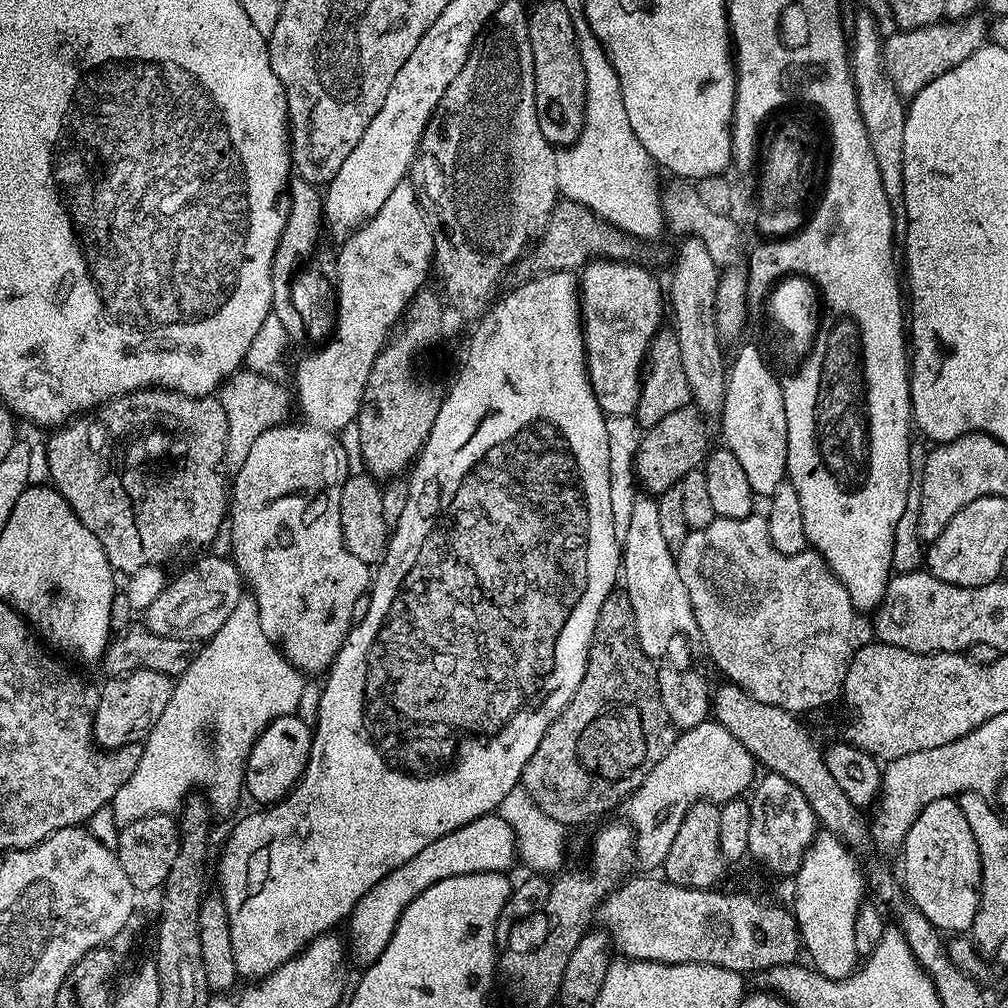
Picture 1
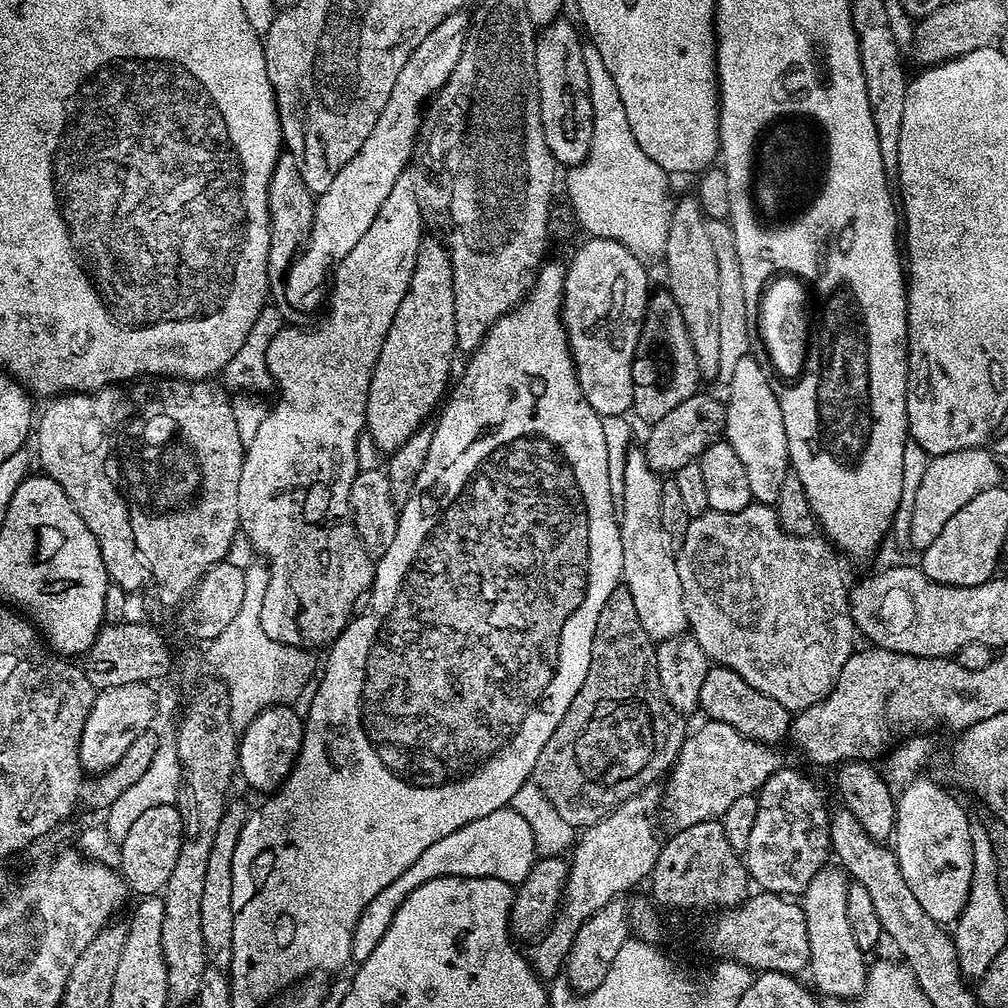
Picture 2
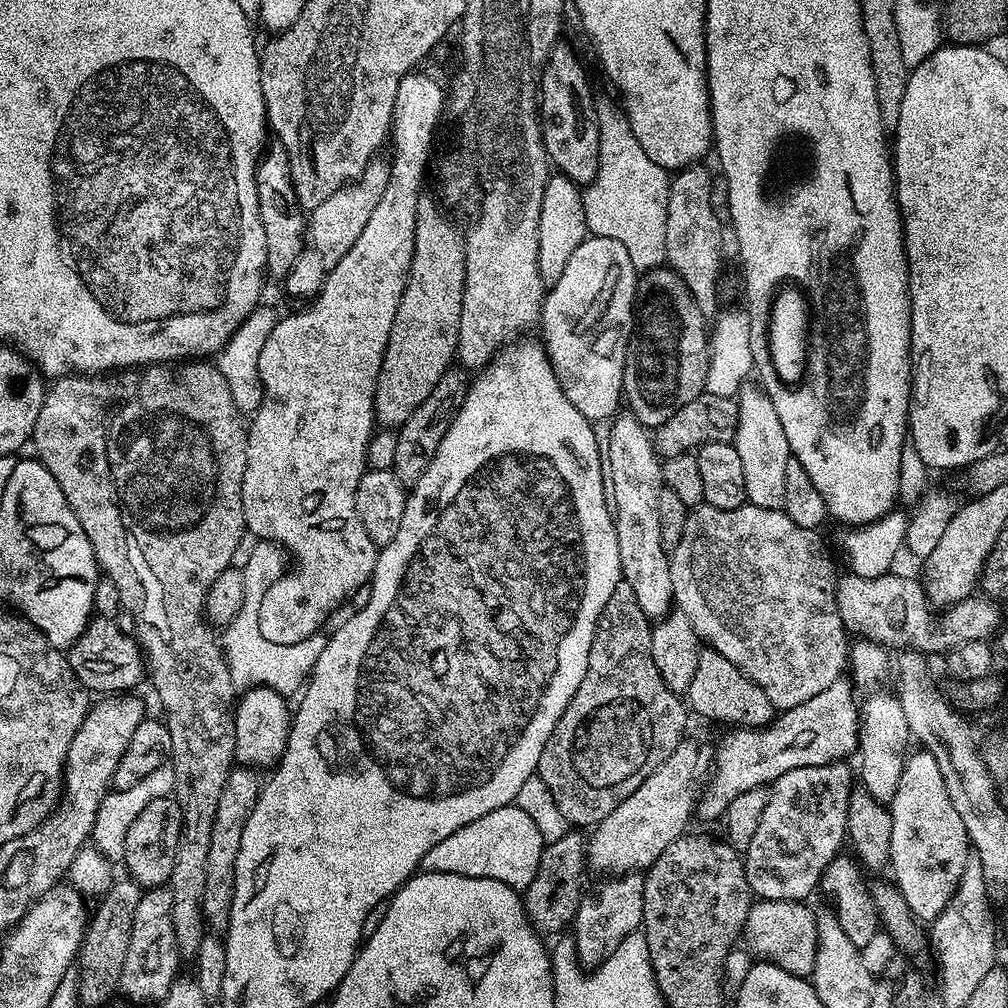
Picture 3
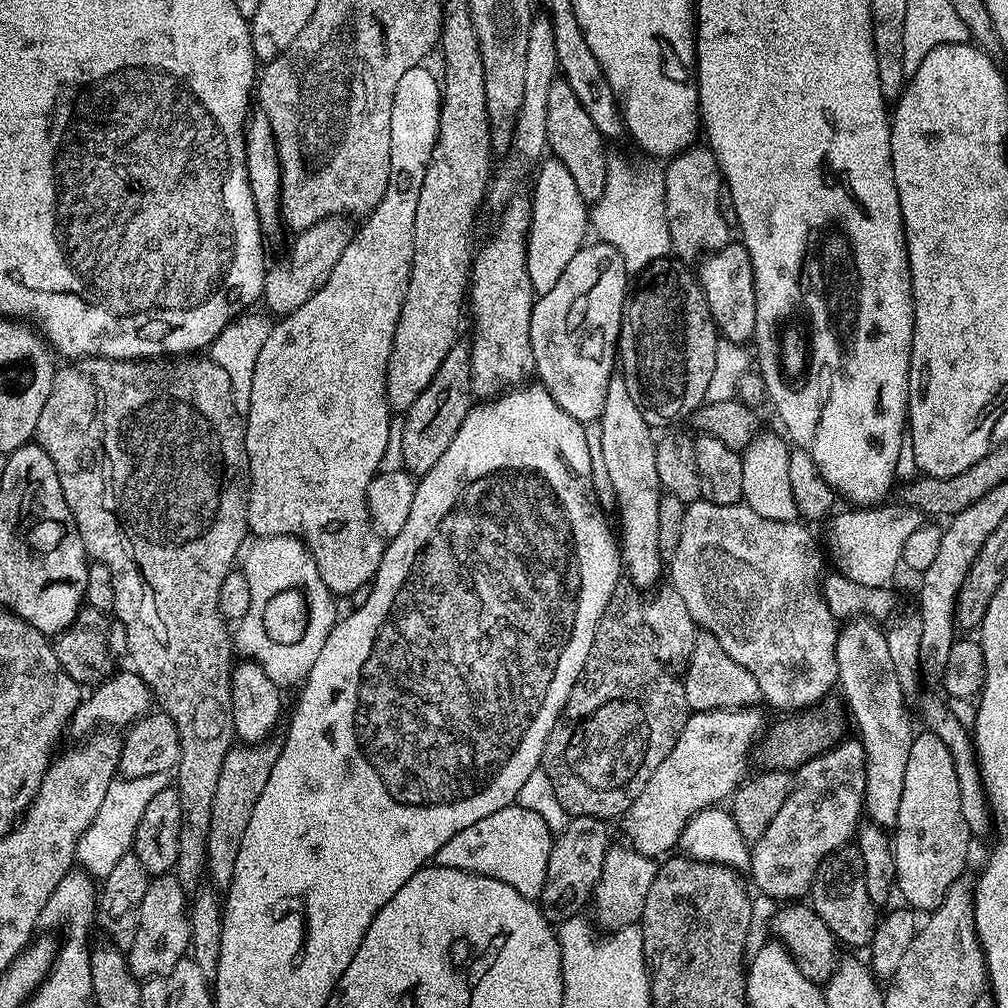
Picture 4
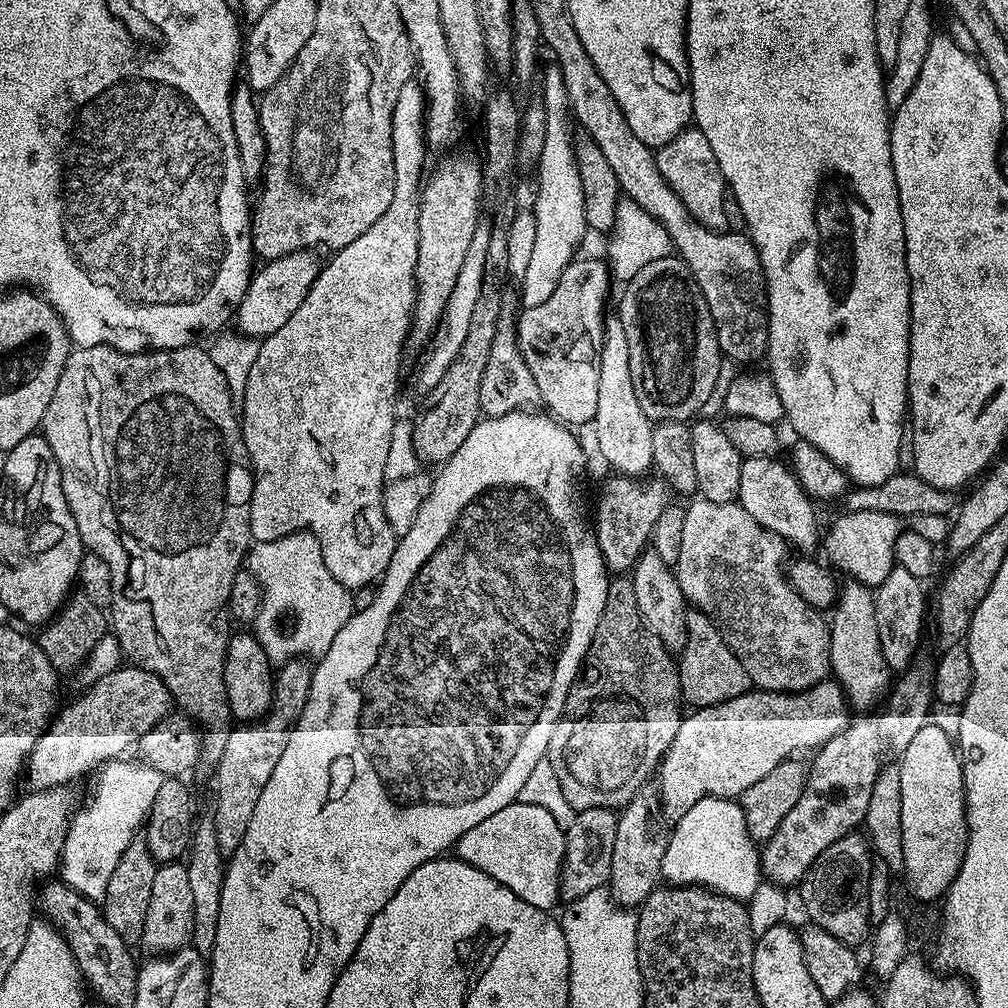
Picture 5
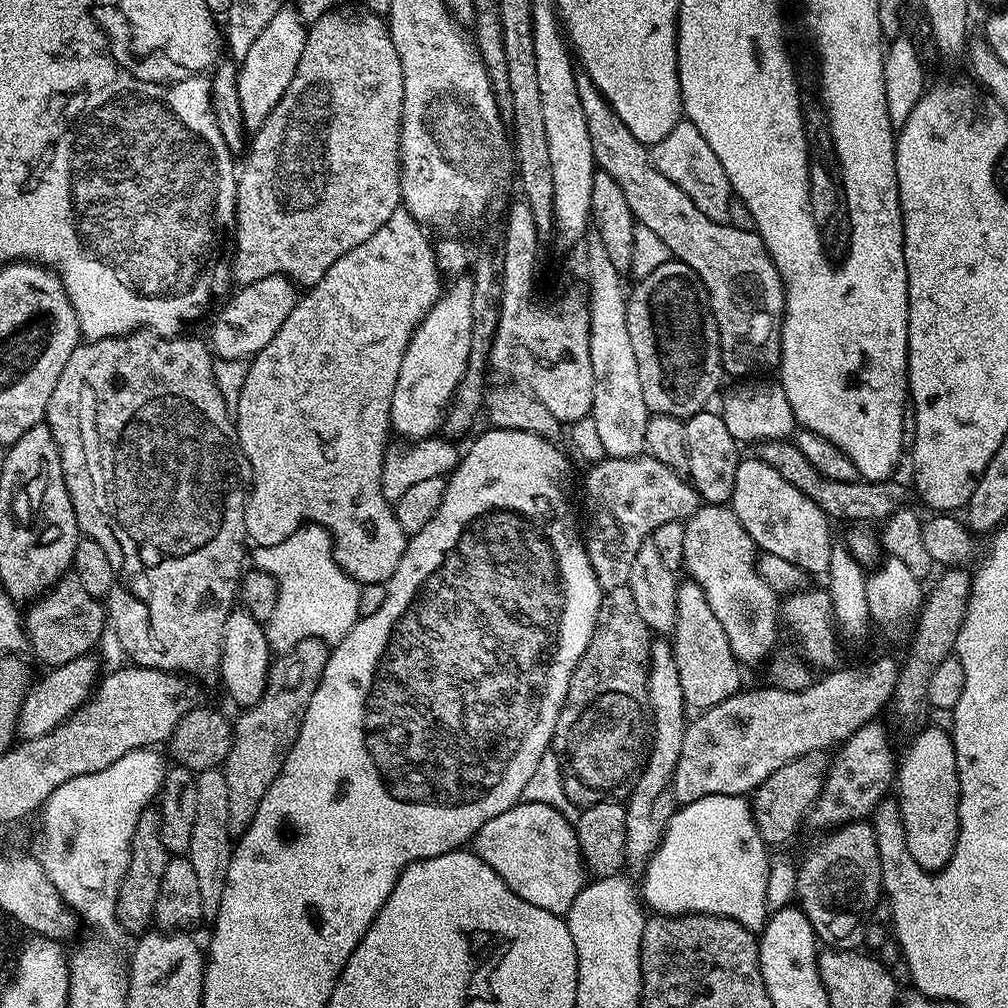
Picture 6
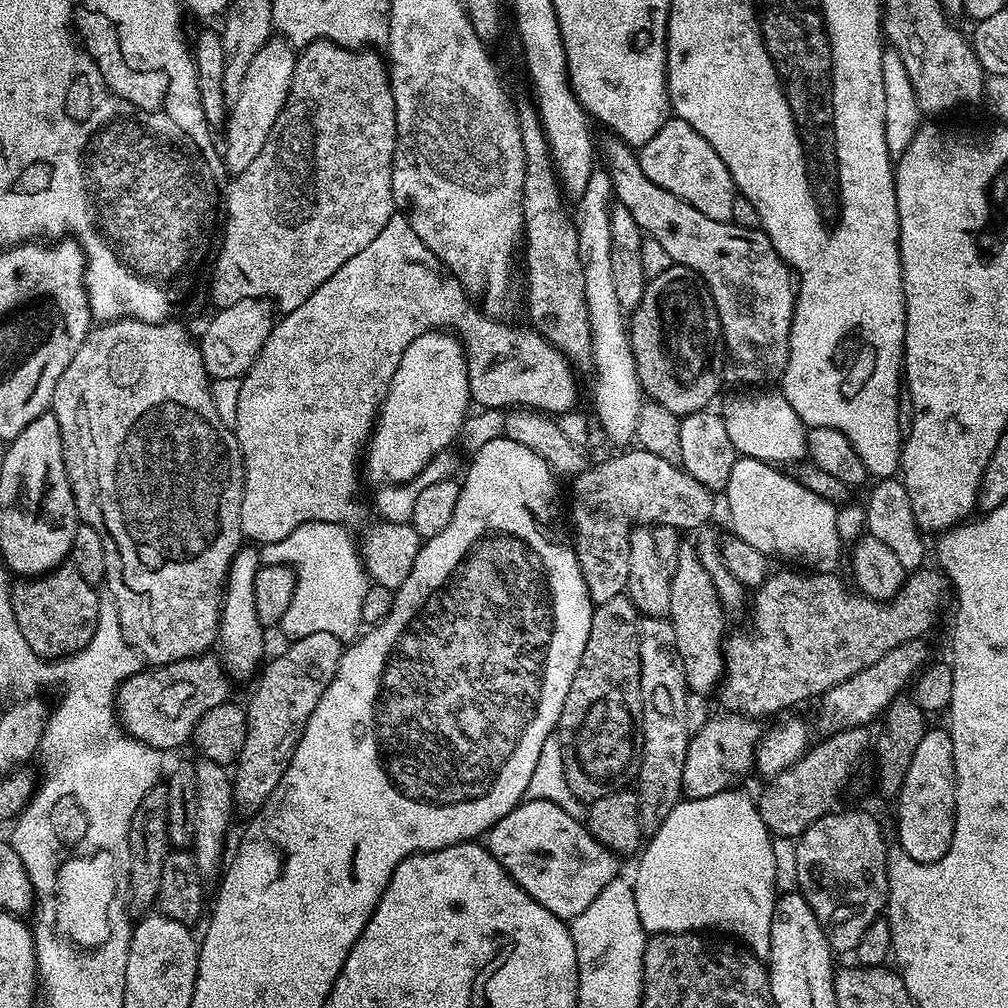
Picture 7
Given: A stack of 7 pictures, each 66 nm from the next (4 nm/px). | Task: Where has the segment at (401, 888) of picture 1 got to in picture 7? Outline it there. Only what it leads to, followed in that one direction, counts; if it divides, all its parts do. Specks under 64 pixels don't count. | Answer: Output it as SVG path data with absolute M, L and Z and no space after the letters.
M524 800L515 808L506 814L486 833L486 847L489 854L504 867L504 871L510 874L550 914L554 914L560 920L570 922L590 902L602 892L602 890L611 882L617 879L621 861L616 853L610 851L606 846L602 846L596 839L589 834L587 827L581 821L570 818L570 814L564 813L554 802L545 800Z

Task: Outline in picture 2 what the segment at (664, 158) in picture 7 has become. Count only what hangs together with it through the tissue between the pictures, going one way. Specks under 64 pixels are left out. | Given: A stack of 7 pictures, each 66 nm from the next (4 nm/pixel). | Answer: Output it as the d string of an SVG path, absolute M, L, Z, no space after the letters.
M695 198L675 201L670 222L670 234L666 234L666 250L662 267L668 271L667 291L682 310L682 322L690 334L690 346L701 377L715 377L718 372L718 258L707 229L708 220Z

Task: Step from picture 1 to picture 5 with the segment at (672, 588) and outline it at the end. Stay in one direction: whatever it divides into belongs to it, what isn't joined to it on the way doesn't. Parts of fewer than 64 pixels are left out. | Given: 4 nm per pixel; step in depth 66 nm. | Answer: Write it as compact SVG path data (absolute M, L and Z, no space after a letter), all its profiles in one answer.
M619 315L607 317L604 326L604 341L600 347L598 366L598 410L596 419L599 449L606 458L609 469L622 476L645 475L652 468L650 438L653 421L642 414L642 406L634 395L634 382L630 379L630 349L626 343L626 330L622 330Z

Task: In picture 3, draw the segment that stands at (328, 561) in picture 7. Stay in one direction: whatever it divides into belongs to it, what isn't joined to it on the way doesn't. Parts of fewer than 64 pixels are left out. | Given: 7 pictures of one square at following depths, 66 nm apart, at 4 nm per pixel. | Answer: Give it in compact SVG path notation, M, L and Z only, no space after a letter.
M257 539L256 545L248 552L248 561L242 564L246 598L242 598L242 610L232 619L222 632L224 657L228 660L228 669L237 689L247 690L253 686L269 688L284 697L291 697L291 692L299 693L307 685L314 666L318 662L318 654L322 654L325 637L317 634L300 640L296 644L285 644L278 640L268 640L262 635L262 626L258 626L258 618L262 610L262 598L266 598L266 590L274 586L286 571L286 553L279 544L271 540Z

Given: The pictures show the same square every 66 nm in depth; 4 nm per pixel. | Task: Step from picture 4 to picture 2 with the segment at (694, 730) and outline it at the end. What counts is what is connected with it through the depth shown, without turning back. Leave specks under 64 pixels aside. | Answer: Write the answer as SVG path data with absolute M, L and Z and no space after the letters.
M646 787L606 814L606 818L579 833L570 852L568 881L564 897L560 899L560 909L544 935L531 945L530 963L541 980L551 982L561 975L564 965L568 963L570 946L574 946L574 934L578 934L582 922L590 918L590 914L602 910L606 902L623 897L623 892L630 891L643 880L645 883L651 877L662 843L661 837L656 837L652 815L655 812L657 815L661 800L661 793L655 787Z

